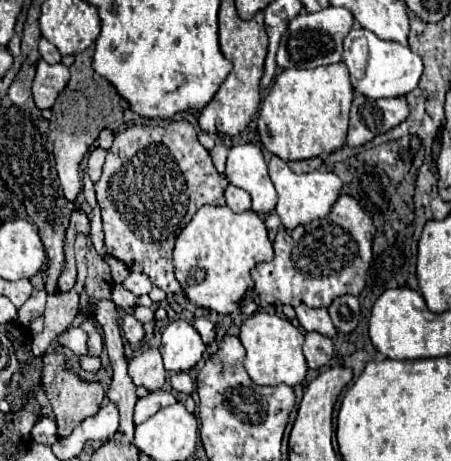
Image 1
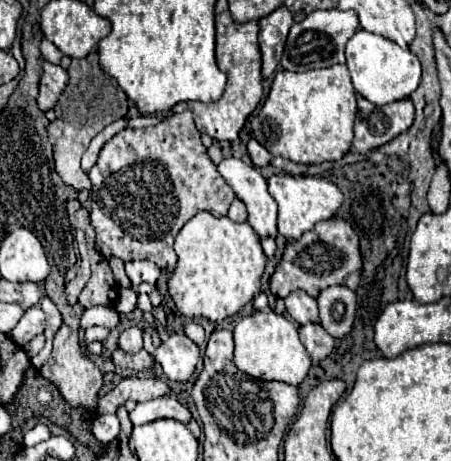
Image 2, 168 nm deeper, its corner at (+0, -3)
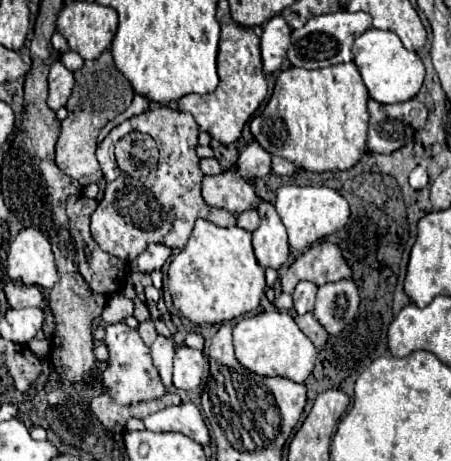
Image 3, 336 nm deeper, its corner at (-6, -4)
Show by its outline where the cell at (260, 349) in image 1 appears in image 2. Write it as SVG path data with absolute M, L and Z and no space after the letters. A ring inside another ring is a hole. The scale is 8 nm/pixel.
M273 309L257 311L241 319L235 329L235 365L239 371L261 381L281 381L289 385L299 385L311 367L307 349L299 341L299 331L293 321L277 315Z

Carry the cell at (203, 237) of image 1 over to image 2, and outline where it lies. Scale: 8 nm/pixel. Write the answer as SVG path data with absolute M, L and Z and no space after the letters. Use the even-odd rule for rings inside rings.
M199 211L179 231L173 249L179 261L169 279L169 295L183 315L223 321L259 293L267 255L261 249L261 237L249 223L233 223L229 217Z

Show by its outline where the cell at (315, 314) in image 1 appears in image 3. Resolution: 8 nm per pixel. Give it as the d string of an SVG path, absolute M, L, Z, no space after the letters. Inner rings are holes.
M299 282L293 290L293 304L297 314L305 314L311 312L315 306L315 296L317 296L317 286L311 282Z

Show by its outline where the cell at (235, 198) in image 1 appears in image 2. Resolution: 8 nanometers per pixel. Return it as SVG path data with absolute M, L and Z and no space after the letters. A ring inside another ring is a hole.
M235 197L233 199L233 203L231 203L231 207L229 207L229 219L231 221L247 221L247 209L245 209L245 203L239 199L239 197Z

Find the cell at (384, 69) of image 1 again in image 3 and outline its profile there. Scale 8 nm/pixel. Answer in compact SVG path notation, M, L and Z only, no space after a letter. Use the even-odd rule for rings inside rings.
M369 28L365 34L361 34L353 44L353 62L359 68L359 74L369 90L369 96L381 104L397 104L411 100L425 76L425 68L421 58L415 54L415 50L407 50L399 36L393 32Z

